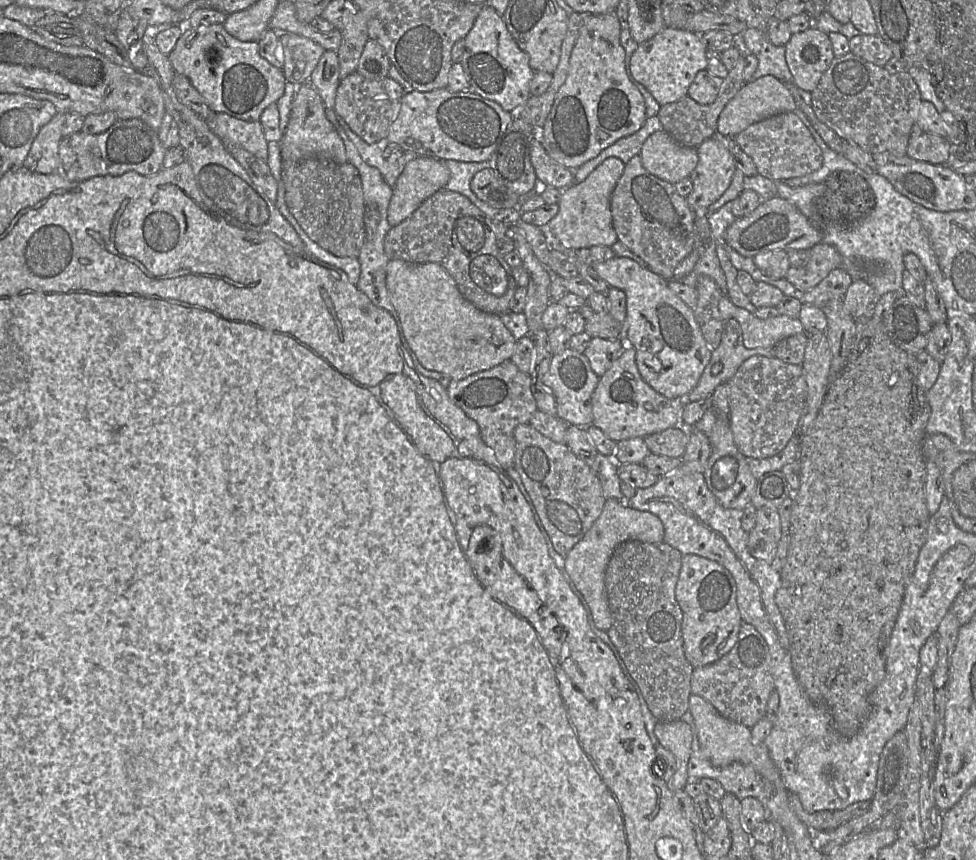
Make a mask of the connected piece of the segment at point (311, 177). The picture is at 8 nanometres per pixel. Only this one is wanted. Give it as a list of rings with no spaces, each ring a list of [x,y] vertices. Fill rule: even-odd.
[[[309,157],[297,162],[282,160],[282,181],[285,202],[293,217],[308,237],[337,257],[358,258],[365,242],[365,202],[359,171],[351,163],[339,164],[320,157]]]

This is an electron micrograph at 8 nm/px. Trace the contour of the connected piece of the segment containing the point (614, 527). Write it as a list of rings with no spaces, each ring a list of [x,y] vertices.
[[[608,498],[599,518],[565,557],[564,564],[568,582],[588,608],[595,627],[601,631],[607,632],[612,624],[612,613],[605,582],[607,565],[614,550],[621,543],[629,540],[646,543],[663,542],[664,526],[656,515],[632,509],[625,501]]]

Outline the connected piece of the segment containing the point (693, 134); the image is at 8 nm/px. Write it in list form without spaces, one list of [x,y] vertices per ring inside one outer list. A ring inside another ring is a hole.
[[[742,54],[734,67],[728,72],[727,77],[724,78],[722,87],[715,101],[710,104],[699,104],[686,95],[676,102],[667,103],[661,106],[657,116],[662,124],[663,130],[677,143],[690,148],[697,148],[705,140],[710,139],[717,130],[717,122],[720,113],[744,84],[744,67],[745,59],[744,54]]]

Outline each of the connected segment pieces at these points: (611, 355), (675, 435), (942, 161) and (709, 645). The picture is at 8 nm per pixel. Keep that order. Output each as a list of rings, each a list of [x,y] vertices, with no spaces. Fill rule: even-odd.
[[[592,338],[584,355],[588,358],[594,373],[601,377],[611,367],[613,361],[619,358],[626,345],[620,338],[615,340]]]
[[[679,425],[644,438],[650,453],[670,458],[682,458],[689,443],[689,431]]]
[[[923,132],[916,137],[910,136],[907,155],[915,160],[935,165],[948,165],[951,148],[952,144],[946,137]]]
[[[682,555],[675,596],[683,614],[681,631],[685,657],[694,669],[716,662],[737,642],[742,619],[736,592],[732,575],[722,565],[701,556]]]

